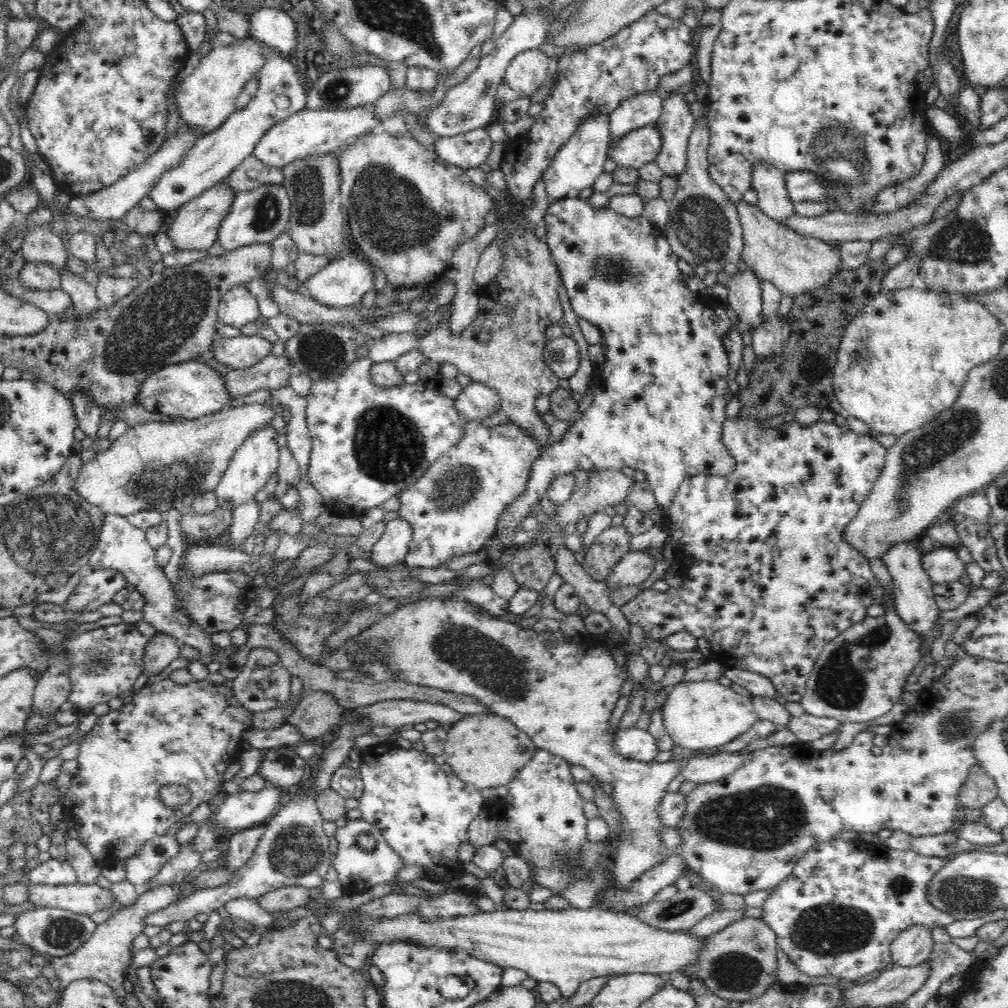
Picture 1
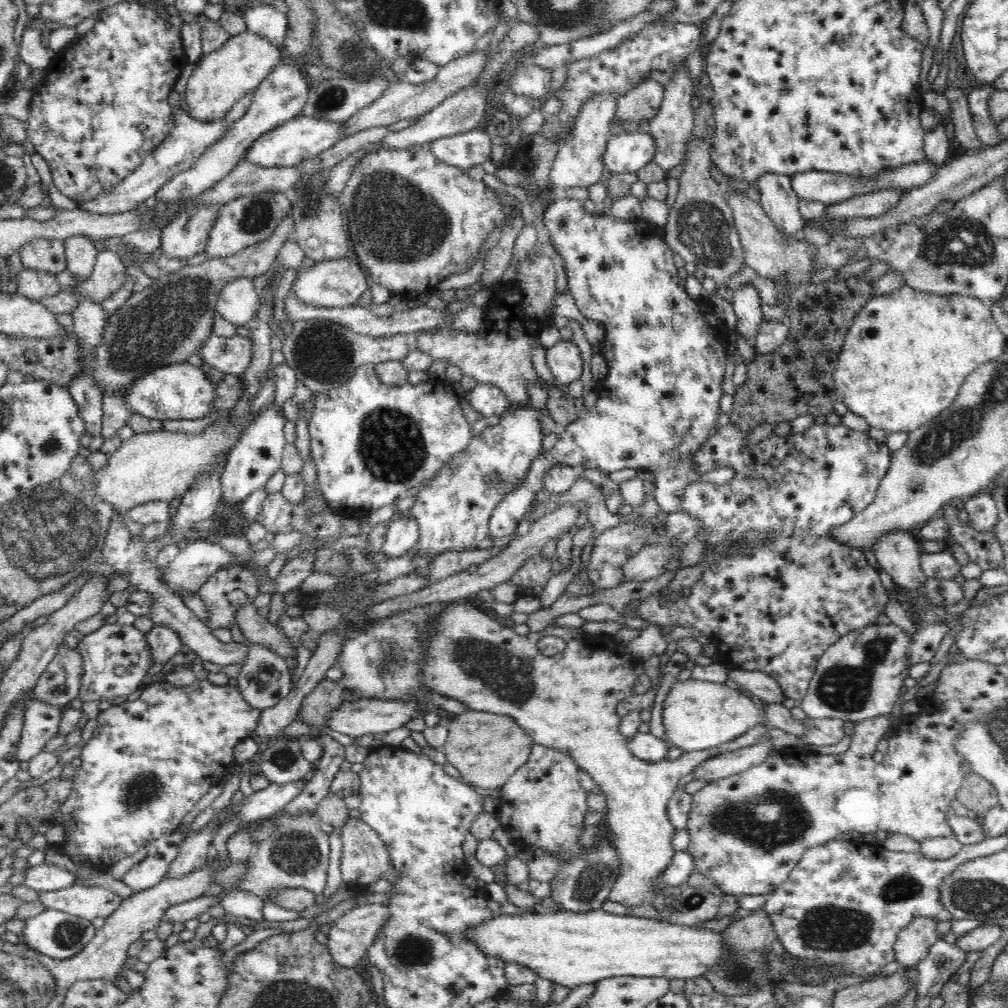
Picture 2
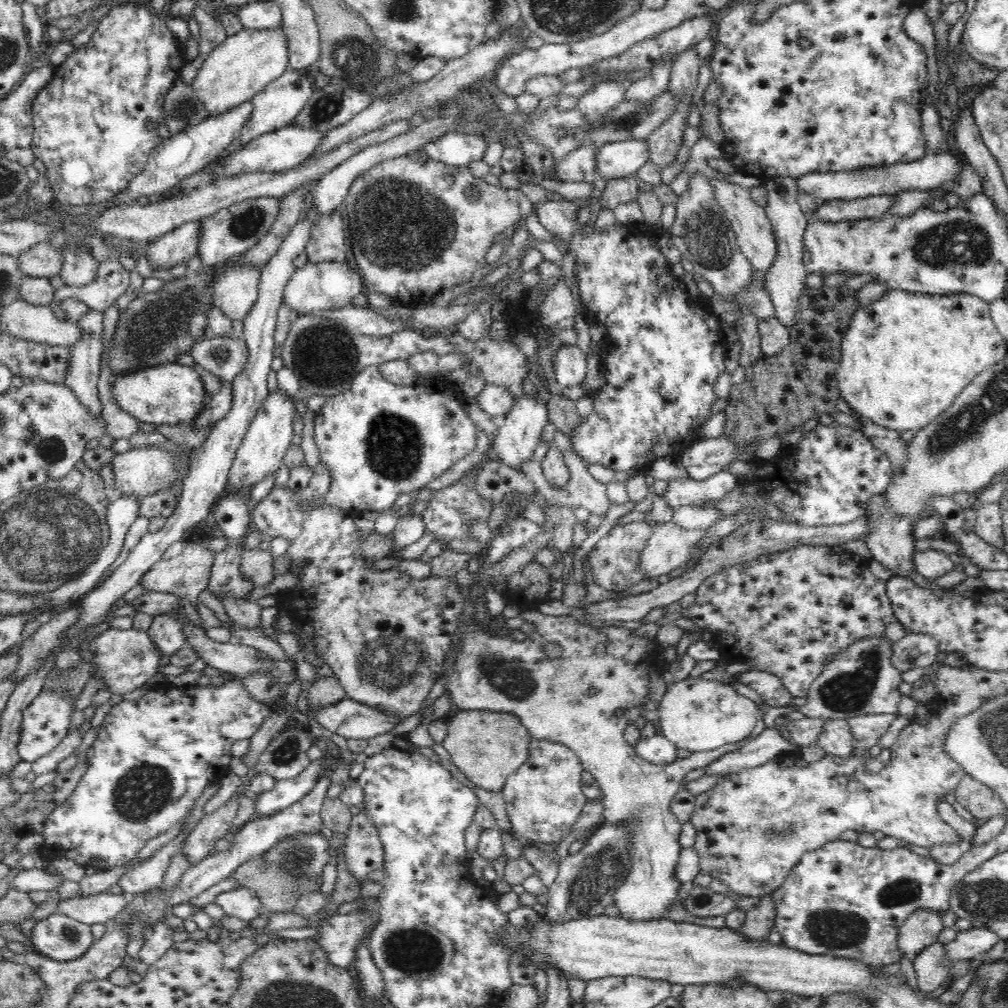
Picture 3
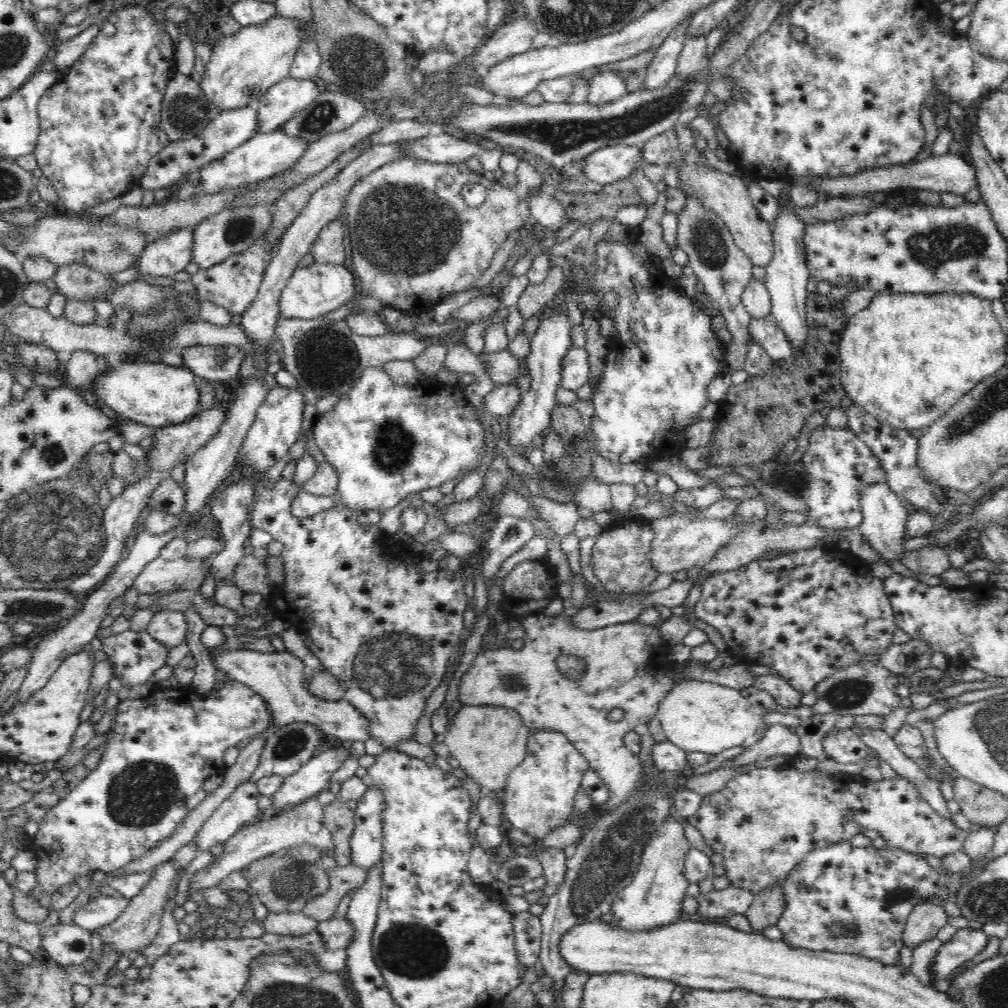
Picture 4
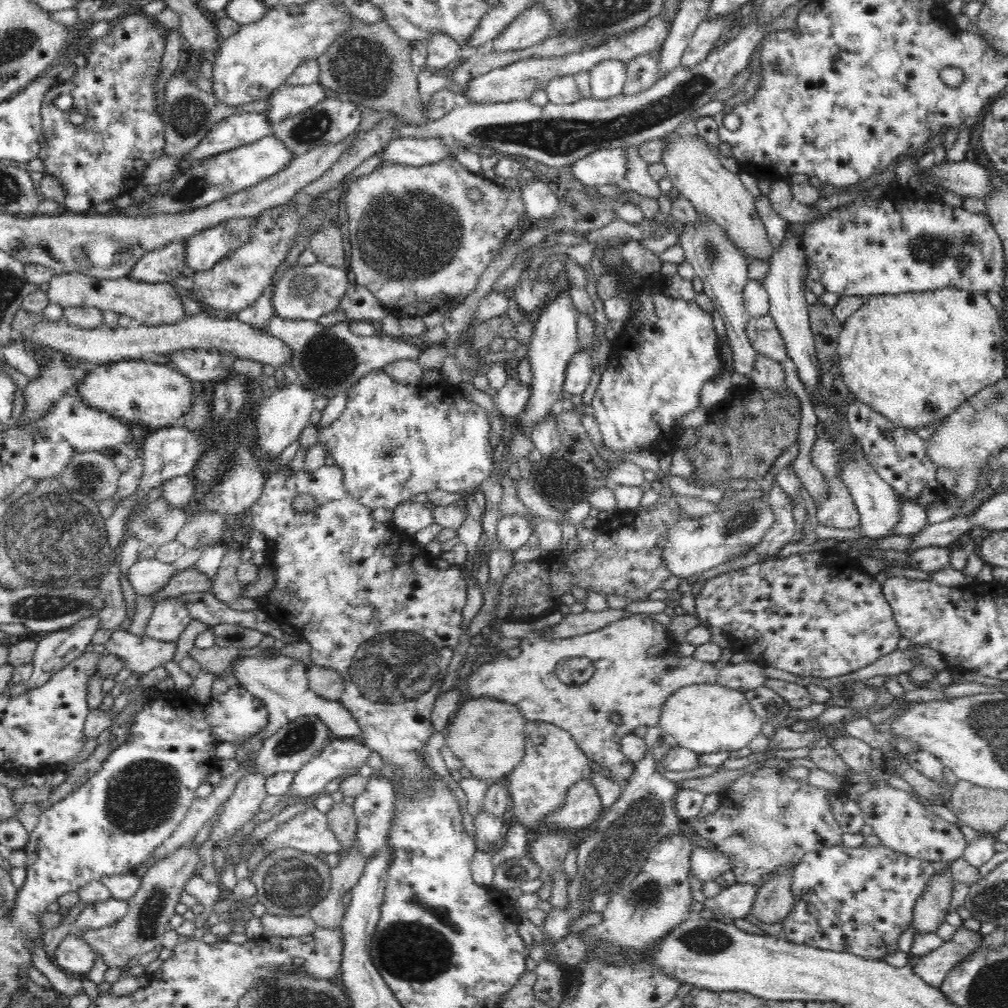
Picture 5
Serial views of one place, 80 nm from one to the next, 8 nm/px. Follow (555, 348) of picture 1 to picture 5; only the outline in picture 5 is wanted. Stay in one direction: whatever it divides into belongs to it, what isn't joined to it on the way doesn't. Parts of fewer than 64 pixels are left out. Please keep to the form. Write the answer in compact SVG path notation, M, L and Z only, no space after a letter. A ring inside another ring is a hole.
M581 349L580 352L576 352L568 364L563 386L564 393L568 396L582 396L586 388L590 386L592 374L591 356L586 353L586 350Z

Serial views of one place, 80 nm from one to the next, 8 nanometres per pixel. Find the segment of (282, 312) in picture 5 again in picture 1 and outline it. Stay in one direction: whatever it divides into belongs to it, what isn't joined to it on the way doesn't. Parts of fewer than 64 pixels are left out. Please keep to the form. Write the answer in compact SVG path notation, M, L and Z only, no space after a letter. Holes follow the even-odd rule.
M351 253L345 254L339 260L328 262L320 272L305 282L307 291L305 296L328 307L353 306L355 303L360 303L368 291L374 289L374 271L375 268L365 259L358 260Z

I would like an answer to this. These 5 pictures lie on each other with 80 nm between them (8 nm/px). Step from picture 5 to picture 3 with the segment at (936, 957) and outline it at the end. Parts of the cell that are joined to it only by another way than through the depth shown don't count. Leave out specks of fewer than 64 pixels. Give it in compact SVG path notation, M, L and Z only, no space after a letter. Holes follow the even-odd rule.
M986 927L957 931L956 938L944 945L947 960L976 960L1000 940L996 933Z

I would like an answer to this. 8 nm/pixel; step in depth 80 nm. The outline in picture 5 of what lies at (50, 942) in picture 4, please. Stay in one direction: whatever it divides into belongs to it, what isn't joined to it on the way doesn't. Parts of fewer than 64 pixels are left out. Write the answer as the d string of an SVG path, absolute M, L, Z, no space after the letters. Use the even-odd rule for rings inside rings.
M74 928L57 946L57 951L52 958L63 970L73 976L80 976L88 975L94 968L94 960L96 960L94 953L80 931Z

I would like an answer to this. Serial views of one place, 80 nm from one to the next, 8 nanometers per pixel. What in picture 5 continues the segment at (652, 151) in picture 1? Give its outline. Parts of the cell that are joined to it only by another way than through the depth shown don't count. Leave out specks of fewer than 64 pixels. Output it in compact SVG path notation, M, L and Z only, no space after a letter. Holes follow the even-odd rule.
M623 148L596 150L579 158L572 166L572 176L584 186L621 186L626 181L627 158Z

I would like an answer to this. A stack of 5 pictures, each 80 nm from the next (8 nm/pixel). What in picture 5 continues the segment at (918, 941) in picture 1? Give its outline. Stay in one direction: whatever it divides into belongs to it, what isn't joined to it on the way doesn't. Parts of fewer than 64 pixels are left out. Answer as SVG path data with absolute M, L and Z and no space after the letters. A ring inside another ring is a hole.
M948 863L943 865L943 871L935 871L922 896L916 901L910 922L915 930L914 936L930 931L936 932L949 913L954 890L953 876L950 865Z

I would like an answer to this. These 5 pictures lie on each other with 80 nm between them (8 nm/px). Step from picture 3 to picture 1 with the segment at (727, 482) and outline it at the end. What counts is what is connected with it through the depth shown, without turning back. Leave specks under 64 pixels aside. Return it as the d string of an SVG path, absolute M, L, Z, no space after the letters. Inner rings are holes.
M576 195L564 197L547 208L544 217L547 225L547 246L551 252L551 256L562 278L562 284L568 292L570 305L574 309L574 313L580 318L585 318L588 322L596 325L601 333L600 344L606 355L606 361L602 364L602 368L594 371L592 379L591 391L594 400L591 405L581 414L580 418L572 420L572 424L567 428L566 434L557 442L552 443L541 451L540 456L531 464L530 478L528 479L526 490L519 497L514 499L514 504L502 514L502 518L498 520L497 527L494 531L496 539L510 536L523 518L530 515L530 511L538 505L538 500L545 495L547 486L557 474L572 473L574 470L620 470L624 466L629 466L635 470L642 470L647 477L646 481L650 484L655 494L655 501L663 511L668 511L674 503L674 498L678 494L678 488L682 486L682 482L690 476L698 476L705 474L706 476L728 476L736 466L735 458L725 449L721 443L724 439L723 424L726 418L726 395L729 390L728 372L730 372L729 359L722 343L722 338L730 328L736 328L739 318L735 310L728 304L721 306L708 306L706 302L700 302L698 295L694 296L694 292L690 290L685 279L682 277L678 269L676 254L672 251L670 244L667 242L666 236L662 230L654 227L644 216L636 216L636 218L628 218L611 208L605 209L592 207L587 200L582 200Z

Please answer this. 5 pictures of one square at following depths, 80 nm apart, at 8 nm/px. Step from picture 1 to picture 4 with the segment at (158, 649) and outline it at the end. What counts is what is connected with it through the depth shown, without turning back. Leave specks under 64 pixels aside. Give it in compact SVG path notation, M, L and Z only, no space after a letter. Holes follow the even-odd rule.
M157 610L147 631L169 649L182 643L187 635L188 621L180 610Z

